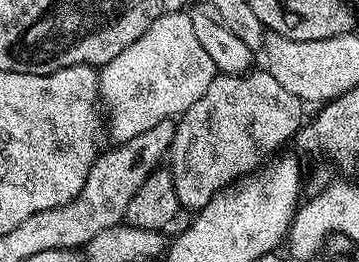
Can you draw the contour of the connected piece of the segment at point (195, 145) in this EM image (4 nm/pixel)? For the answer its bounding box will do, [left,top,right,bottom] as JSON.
[168,72,304,211]

